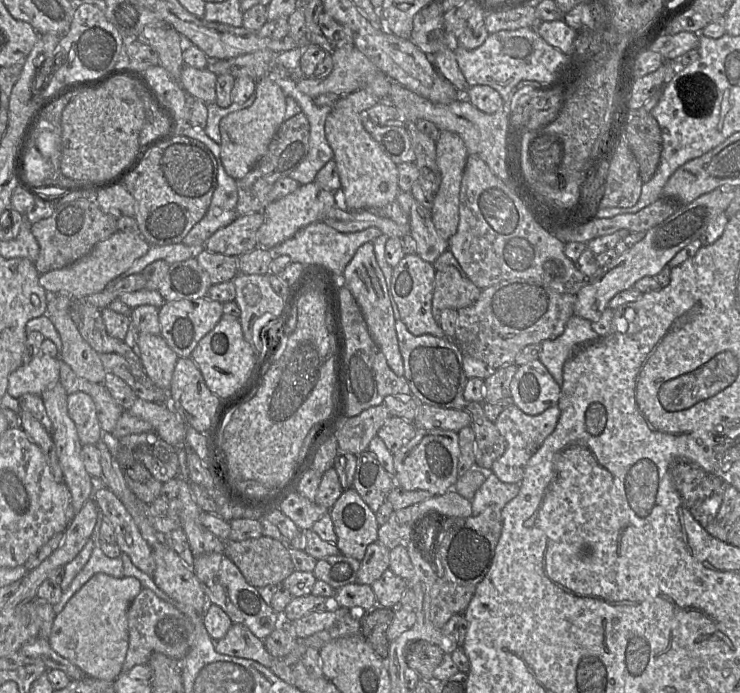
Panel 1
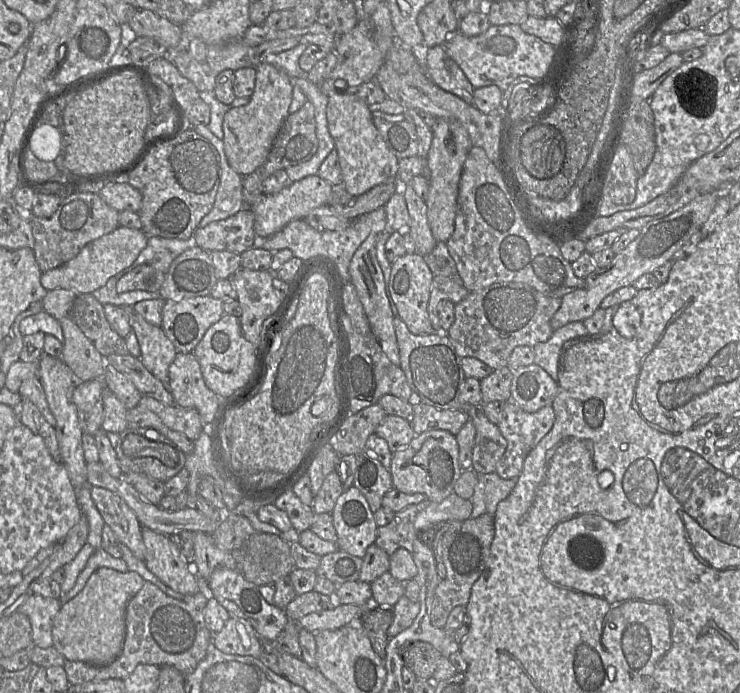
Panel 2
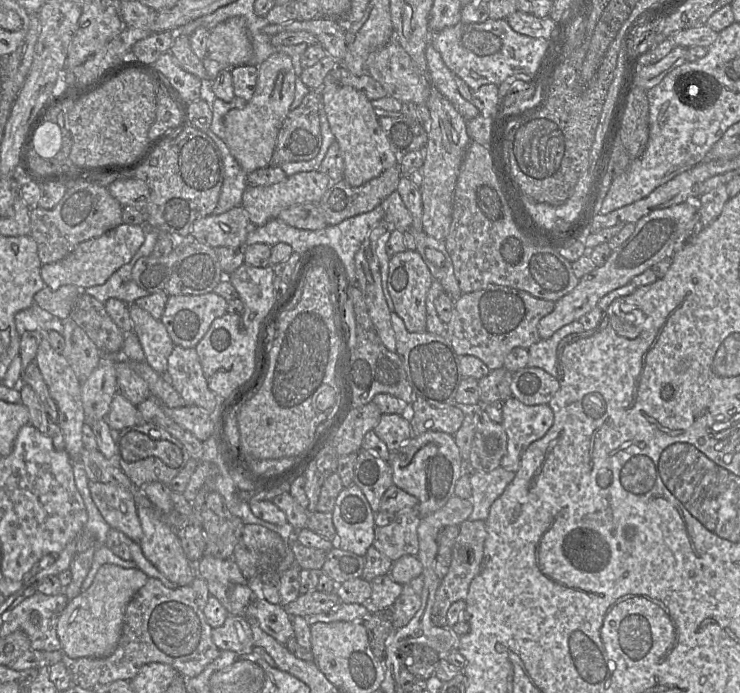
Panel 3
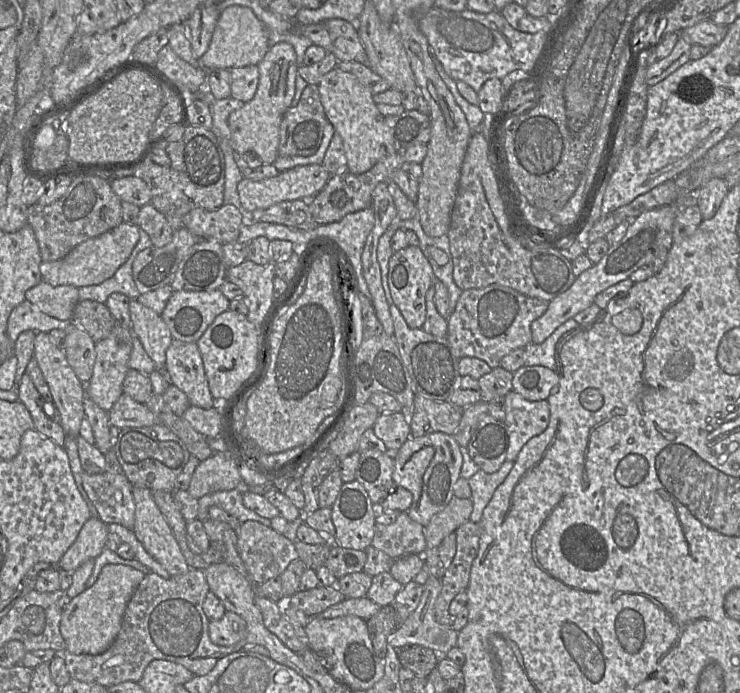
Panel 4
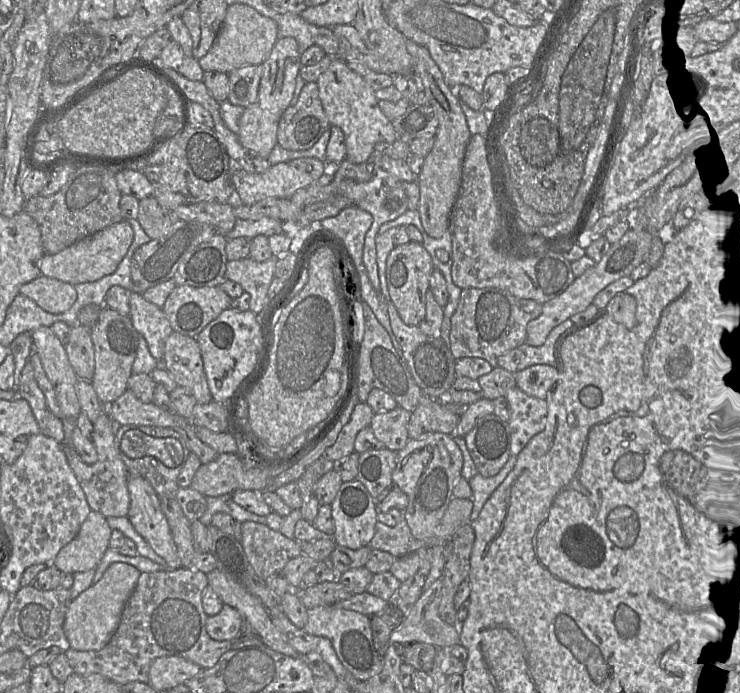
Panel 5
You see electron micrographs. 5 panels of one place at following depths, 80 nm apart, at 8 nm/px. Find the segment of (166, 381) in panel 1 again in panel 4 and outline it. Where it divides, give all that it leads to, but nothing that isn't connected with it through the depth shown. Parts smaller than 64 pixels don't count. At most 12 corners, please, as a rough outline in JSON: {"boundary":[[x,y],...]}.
{"boundary":[[130,301],[131,330],[155,364],[172,335],[161,315]]}

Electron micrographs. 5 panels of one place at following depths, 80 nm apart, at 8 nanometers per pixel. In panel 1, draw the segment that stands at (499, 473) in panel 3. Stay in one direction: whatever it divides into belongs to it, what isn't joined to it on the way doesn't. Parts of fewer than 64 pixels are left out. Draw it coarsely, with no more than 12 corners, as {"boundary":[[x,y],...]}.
{"boundary":[[491,473],[471,500],[472,516],[502,509],[520,490]]}

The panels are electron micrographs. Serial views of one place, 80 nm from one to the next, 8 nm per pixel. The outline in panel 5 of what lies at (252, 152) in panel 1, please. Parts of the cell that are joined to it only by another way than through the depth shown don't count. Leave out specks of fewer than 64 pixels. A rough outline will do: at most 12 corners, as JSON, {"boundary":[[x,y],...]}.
{"boundary":[[292,37],[279,38],[257,101],[239,119],[239,142],[268,159],[300,73]]}

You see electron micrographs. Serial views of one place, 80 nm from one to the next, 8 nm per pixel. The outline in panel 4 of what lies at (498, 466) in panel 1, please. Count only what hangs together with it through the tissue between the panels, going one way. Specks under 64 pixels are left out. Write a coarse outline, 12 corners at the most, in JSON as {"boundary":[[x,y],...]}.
{"boundary":[[505,395],[506,458],[547,428],[547,400]]}

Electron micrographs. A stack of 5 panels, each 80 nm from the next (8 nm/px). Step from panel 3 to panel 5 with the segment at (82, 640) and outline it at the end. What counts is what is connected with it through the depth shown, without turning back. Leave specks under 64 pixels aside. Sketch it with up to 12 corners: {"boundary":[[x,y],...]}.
{"boundary":[[112,563],[72,601],[70,648],[107,645],[141,572]]}

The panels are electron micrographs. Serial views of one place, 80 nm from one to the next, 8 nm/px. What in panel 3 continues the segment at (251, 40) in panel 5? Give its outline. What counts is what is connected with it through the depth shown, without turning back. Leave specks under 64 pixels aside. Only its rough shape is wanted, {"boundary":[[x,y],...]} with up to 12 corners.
{"boundary":[[245,18],[210,30],[207,57],[225,66],[253,64]]}

